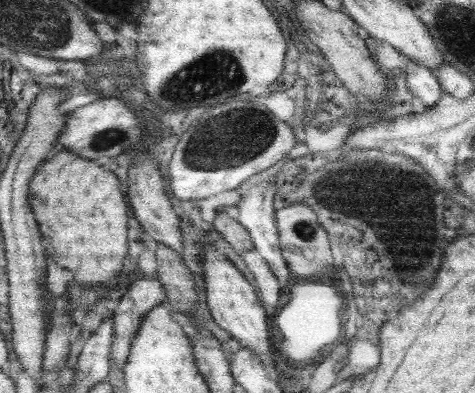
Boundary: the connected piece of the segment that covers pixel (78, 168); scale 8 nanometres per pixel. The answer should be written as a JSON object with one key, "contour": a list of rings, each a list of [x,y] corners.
{"contour":[[[62,149],[51,152],[29,180],[29,209],[41,236],[51,246],[51,260],[69,270],[79,286],[107,282],[123,266],[128,205],[124,189],[119,188],[119,180],[103,169],[100,161],[79,158]]]}

